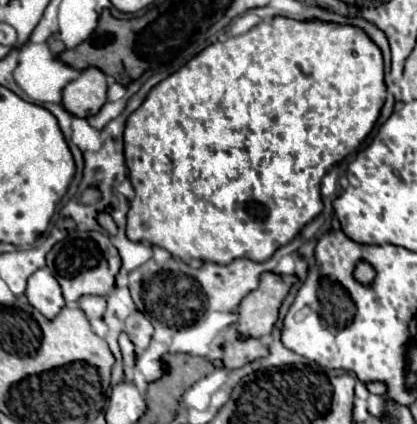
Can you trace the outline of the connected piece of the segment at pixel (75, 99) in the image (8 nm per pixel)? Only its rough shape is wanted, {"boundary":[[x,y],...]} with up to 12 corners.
{"boundary":[[86,68],[62,92],[62,104],[90,118],[106,104],[106,74]]}

